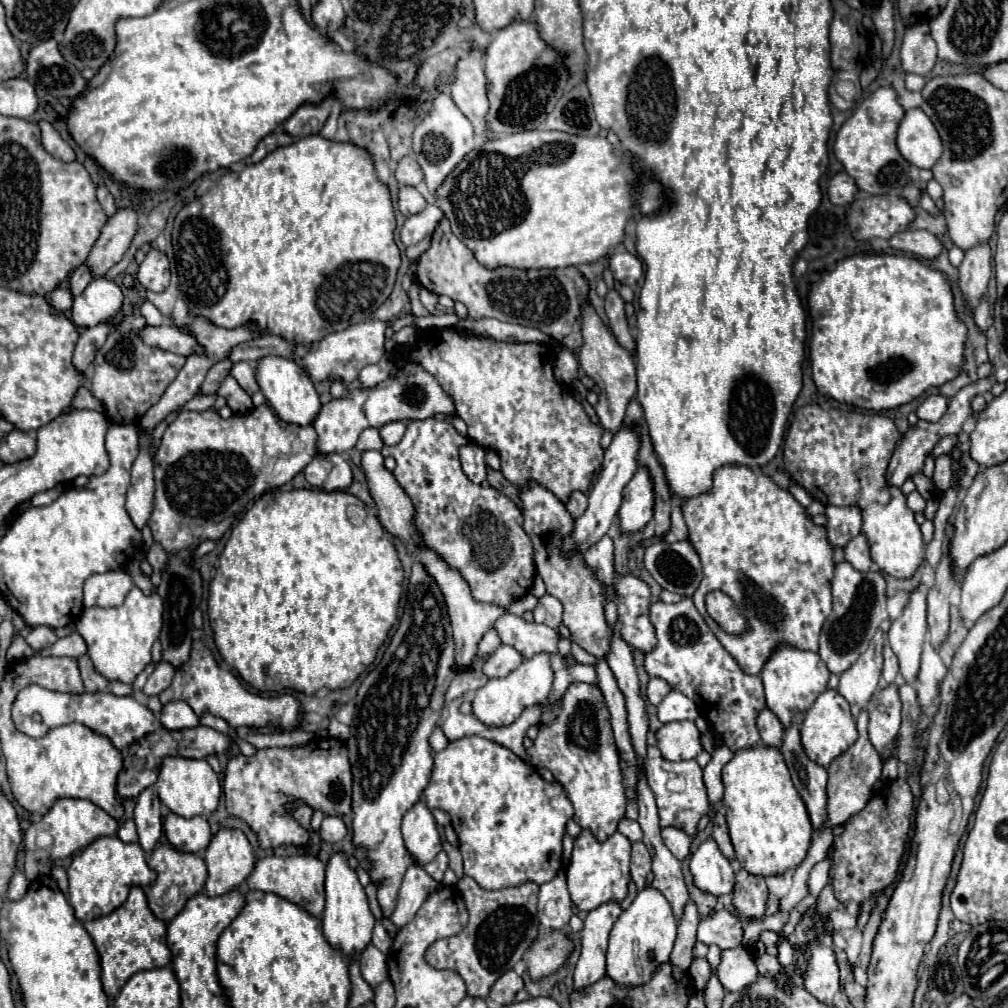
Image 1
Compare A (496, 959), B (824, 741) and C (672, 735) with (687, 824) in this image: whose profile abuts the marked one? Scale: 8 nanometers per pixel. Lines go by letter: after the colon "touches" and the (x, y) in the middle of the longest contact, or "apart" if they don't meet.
A: apart
B: apart
C: touches (668, 759)

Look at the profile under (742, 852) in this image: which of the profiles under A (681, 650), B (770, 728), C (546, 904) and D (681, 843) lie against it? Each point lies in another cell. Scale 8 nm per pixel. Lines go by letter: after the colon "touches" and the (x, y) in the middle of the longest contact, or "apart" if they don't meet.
A: touches (747, 748)
B: touches (769, 746)
C: apart
D: apart

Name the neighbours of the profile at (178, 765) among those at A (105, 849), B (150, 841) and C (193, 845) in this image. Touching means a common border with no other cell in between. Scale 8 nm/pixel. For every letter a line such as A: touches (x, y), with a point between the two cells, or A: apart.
A: apart
B: touches (158, 796)
C: touches (186, 817)

